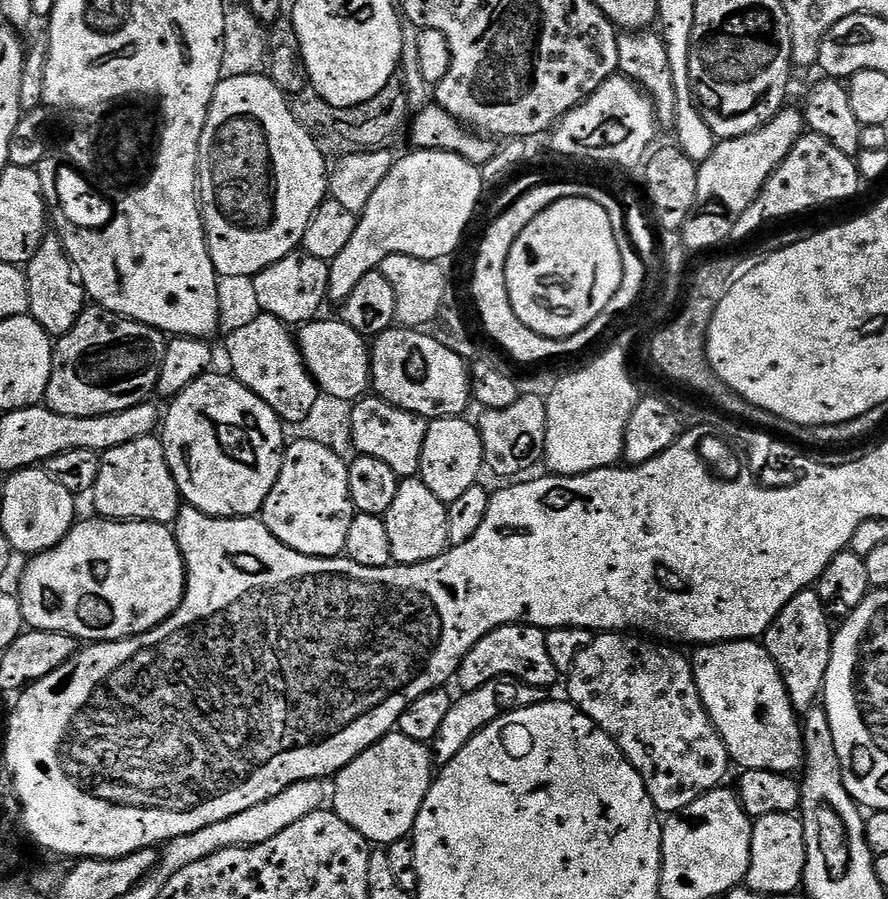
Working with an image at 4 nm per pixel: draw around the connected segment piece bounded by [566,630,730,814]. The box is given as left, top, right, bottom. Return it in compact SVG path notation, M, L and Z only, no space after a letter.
M624 630L601 632L593 635L590 646L574 658L574 666L566 673L567 699L584 711L620 747L630 766L638 770L660 814L680 812L698 797L721 787L725 783L724 775L730 769L726 746L698 694L692 661L675 650L680 651L667 643L653 642L643 635L629 634Z

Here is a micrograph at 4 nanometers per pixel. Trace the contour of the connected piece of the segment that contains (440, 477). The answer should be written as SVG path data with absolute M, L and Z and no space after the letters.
M451 416L429 423L418 476L443 504L452 504L454 498L466 494L481 479L480 471L483 473L485 468L480 430L473 421L471 424L468 418Z

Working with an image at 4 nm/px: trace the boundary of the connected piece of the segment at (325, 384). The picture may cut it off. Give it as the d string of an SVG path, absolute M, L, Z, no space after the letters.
M317 318L299 329L298 343L304 365L323 395L355 402L369 391L372 383L372 353L369 341L360 336L358 330L350 330L350 326L343 324L339 318L324 319Z

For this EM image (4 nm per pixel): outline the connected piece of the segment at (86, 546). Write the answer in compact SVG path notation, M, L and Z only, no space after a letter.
M91 518L92 520L81 519L72 525L72 528L50 550L31 557L20 576L20 592L18 599L20 609L24 615L24 623L29 629L50 630L51 632L64 632L68 636L75 636L80 642L107 642L109 640L131 640L134 636L141 636L152 628L157 628L166 618L178 610L178 606L184 597L184 556L176 541L176 533L167 524L151 524L145 520L106 520L103 518Z

